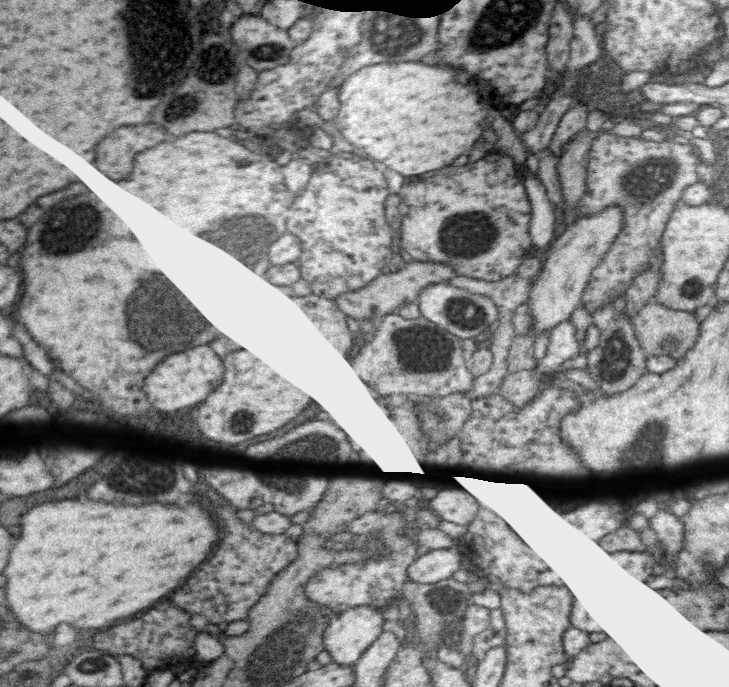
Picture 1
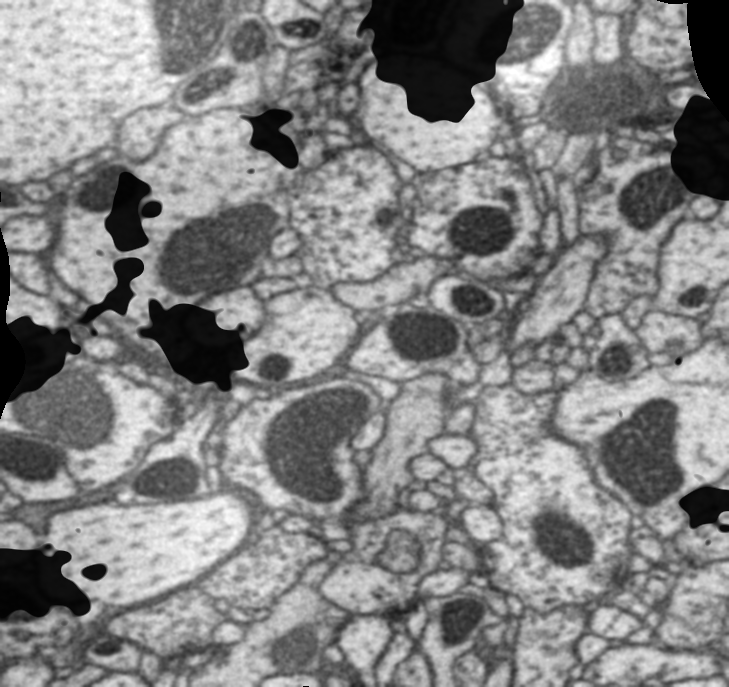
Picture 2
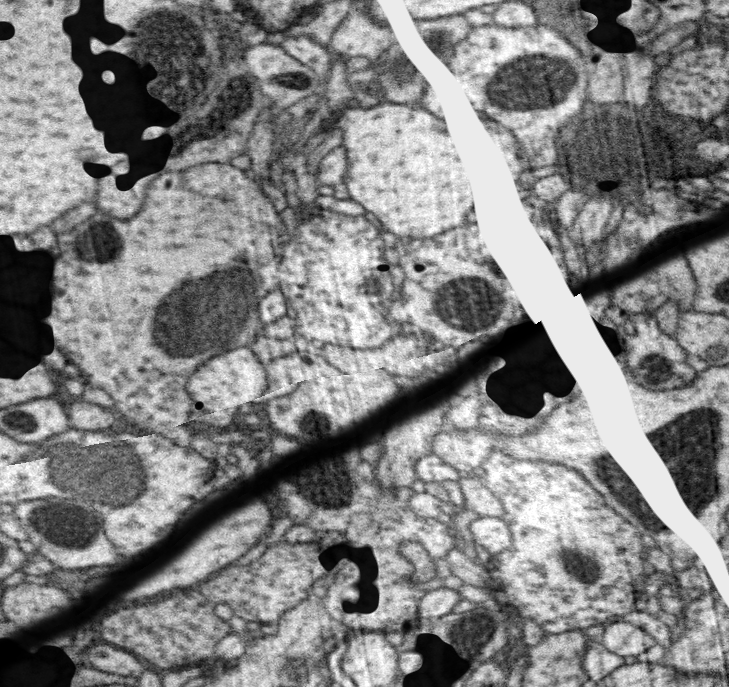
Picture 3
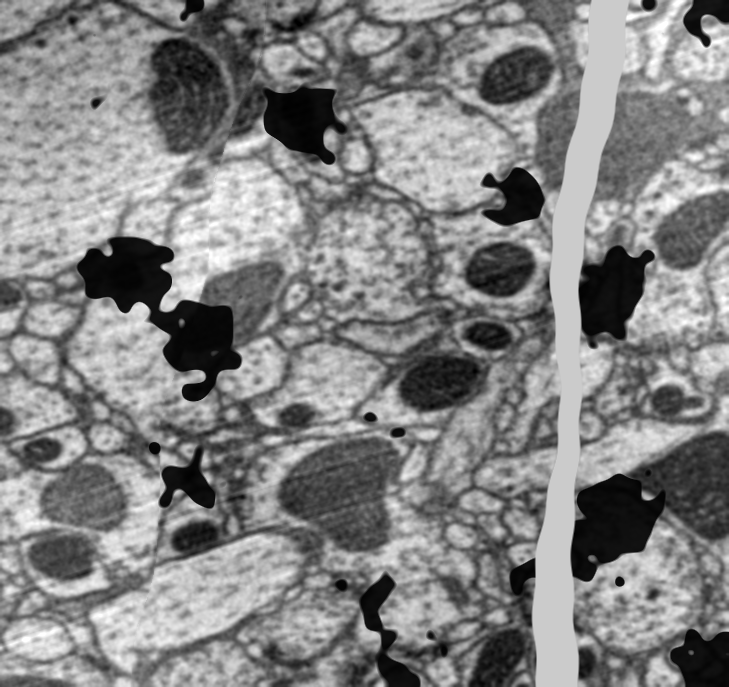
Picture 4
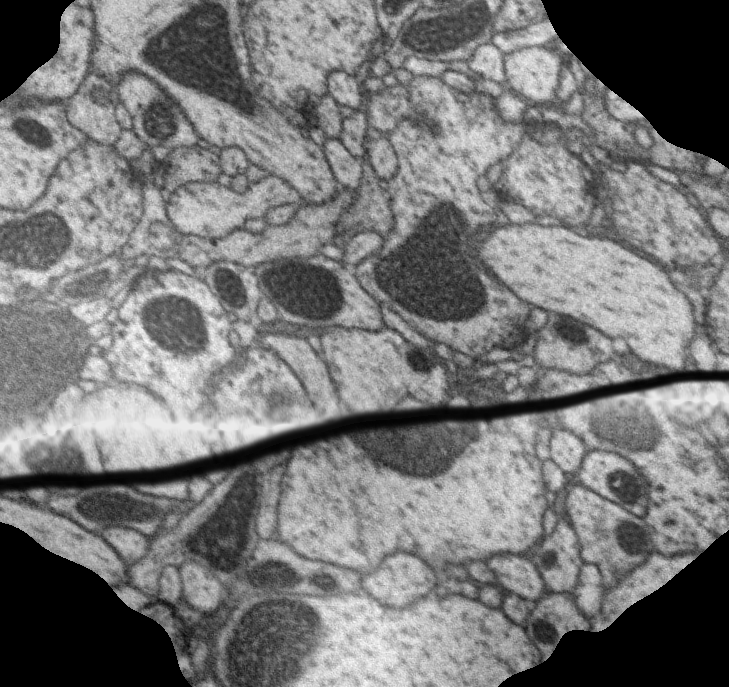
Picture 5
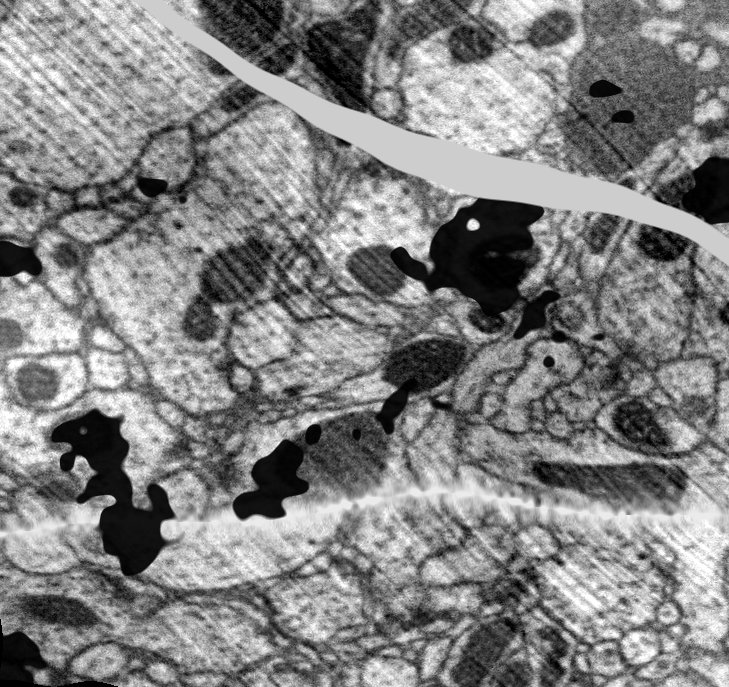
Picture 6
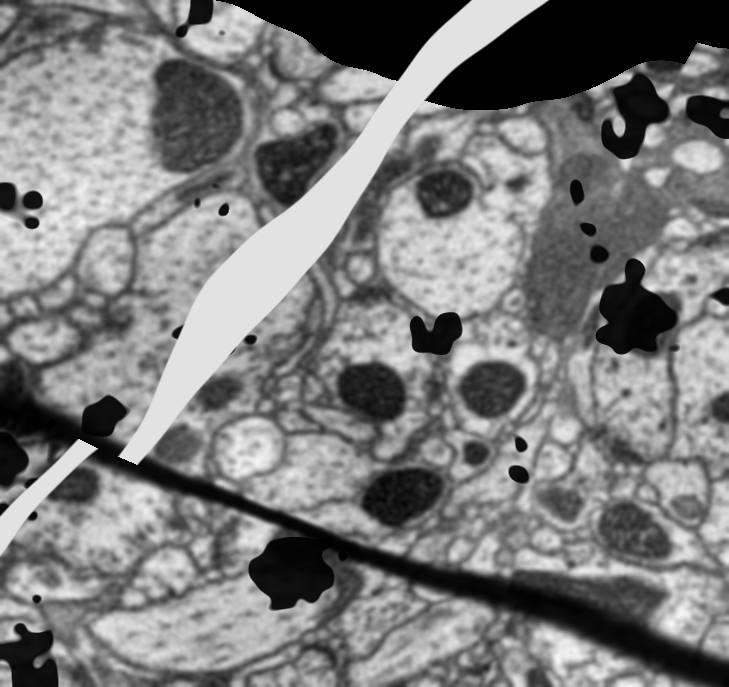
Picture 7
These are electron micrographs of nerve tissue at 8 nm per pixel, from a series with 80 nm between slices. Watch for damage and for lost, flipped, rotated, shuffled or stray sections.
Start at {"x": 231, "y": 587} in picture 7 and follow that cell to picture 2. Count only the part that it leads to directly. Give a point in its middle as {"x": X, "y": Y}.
{"x": 122, "y": 555}

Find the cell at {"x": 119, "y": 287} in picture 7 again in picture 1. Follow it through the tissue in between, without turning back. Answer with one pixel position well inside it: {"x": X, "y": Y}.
{"x": 116, "y": 156}

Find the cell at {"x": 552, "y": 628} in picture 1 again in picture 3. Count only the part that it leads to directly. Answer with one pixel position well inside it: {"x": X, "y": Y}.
{"x": 551, "y": 686}

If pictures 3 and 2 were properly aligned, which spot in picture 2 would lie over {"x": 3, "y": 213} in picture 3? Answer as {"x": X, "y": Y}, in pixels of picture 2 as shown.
{"x": 19, "y": 164}

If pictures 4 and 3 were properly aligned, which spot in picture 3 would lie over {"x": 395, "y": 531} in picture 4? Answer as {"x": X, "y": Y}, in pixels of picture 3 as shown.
{"x": 365, "y": 491}

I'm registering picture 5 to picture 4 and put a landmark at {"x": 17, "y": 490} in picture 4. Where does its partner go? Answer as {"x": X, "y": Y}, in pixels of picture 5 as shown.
{"x": 664, "y": 474}

